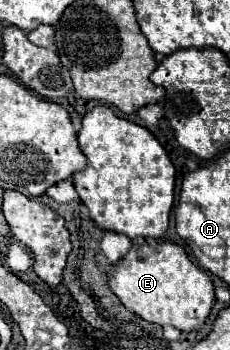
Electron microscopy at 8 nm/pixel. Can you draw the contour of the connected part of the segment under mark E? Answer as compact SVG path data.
M174 241L132 245L130 251L114 263L108 287L116 293L122 305L138 317L156 325L172 325L180 331L194 331L196 327L202 327L214 305L212 279L200 271L190 261L184 247Z

